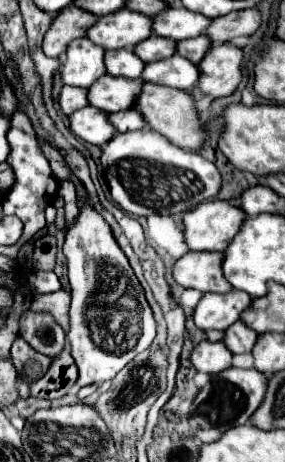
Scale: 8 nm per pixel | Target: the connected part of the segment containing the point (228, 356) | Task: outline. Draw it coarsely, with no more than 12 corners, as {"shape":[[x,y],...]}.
{"shape":[[202,341],[192,365],[204,373],[232,367],[232,353],[220,343]]}

